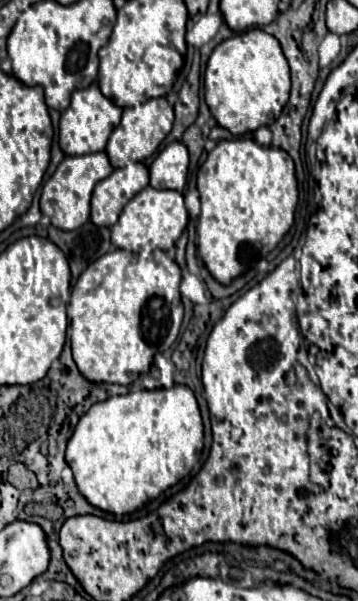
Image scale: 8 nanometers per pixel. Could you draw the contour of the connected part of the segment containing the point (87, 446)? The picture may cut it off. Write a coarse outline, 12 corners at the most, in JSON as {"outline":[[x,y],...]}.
{"outline":[[187,386],[93,404],[65,460],[127,516],[183,480],[203,422]]}

